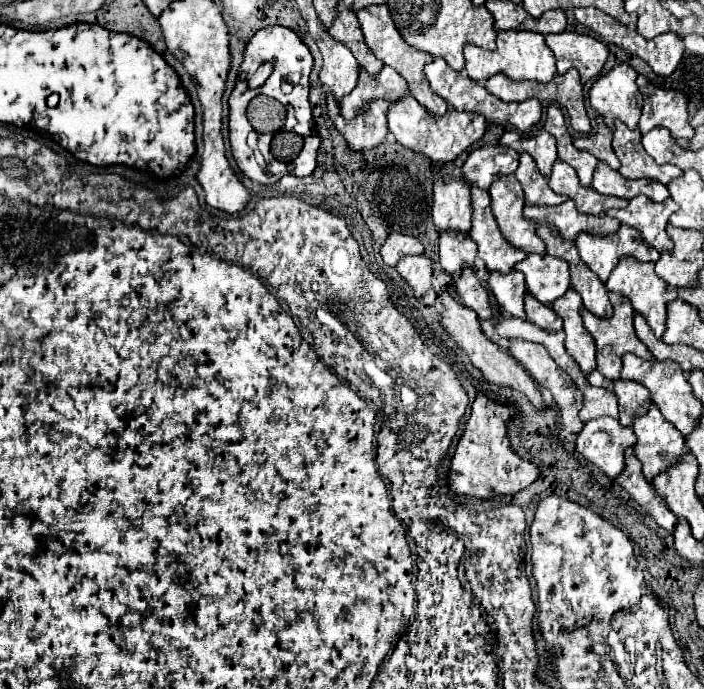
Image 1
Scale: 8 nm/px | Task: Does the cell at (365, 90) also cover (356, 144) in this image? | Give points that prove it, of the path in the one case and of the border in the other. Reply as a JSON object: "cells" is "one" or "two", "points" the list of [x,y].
{"cells":"two","points":[[339,101],[341,114],[346,119],[352,119],[354,115],[358,114],[358,111],[365,109],[371,100],[382,98],[388,99],[390,103]]}

